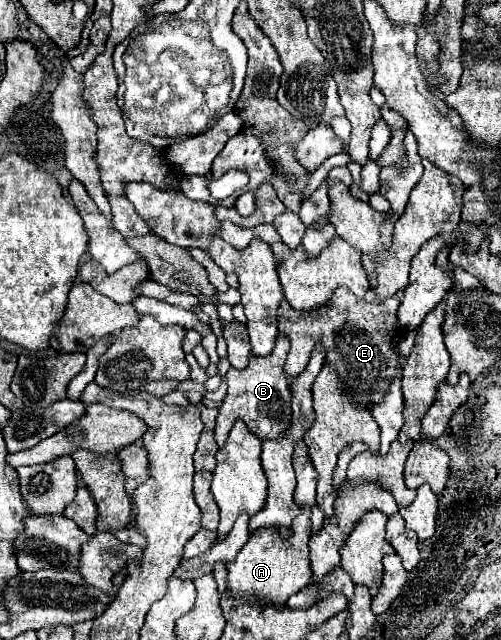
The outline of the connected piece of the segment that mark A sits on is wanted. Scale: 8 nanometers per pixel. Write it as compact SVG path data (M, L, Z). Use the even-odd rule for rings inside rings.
M303 509L299 517L293 521L293 537L289 541L281 539L277 529L263 527L255 533L251 533L245 547L237 553L235 561L227 565L227 595L233 599L243 601L255 601L263 605L283 607L291 595L301 591L305 585L309 585L311 579L311 567L309 567L309 521L311 511Z

